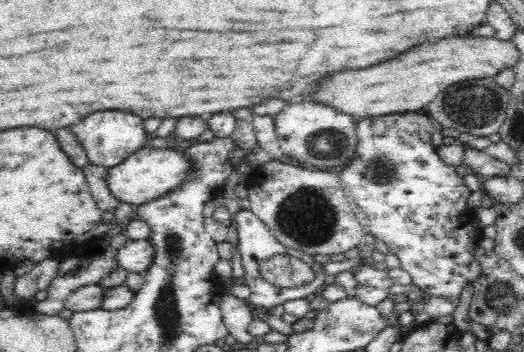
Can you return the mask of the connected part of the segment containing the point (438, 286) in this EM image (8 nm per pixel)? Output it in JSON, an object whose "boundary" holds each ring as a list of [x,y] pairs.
{"boundary":[[[415,112],[392,113],[358,119],[356,124],[357,148],[351,161],[338,172],[349,201],[351,212],[357,217],[365,232],[385,243],[400,260],[412,283],[425,296],[443,296],[453,299],[457,306],[463,286],[473,284],[481,274],[474,249],[482,240],[473,209],[467,207],[472,189],[460,178],[455,167],[447,165],[431,144],[431,135],[440,130],[431,117]]]}

